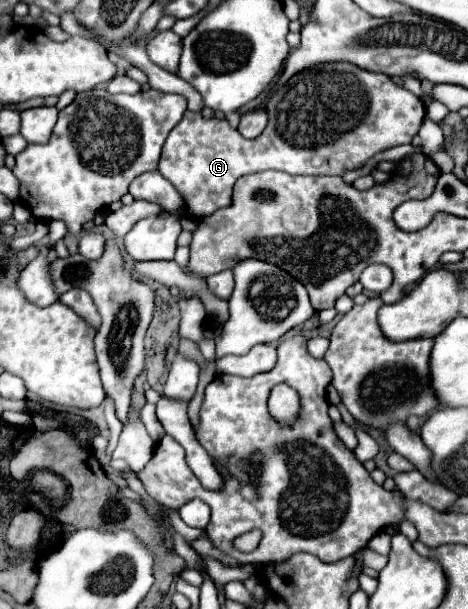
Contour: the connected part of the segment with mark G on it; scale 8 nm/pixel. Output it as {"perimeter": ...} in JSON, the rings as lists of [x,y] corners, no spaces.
{"perimeter":[[[336,62],[336,64],[320,64],[316,68],[304,70],[288,84],[284,84],[266,104],[268,106],[268,126],[262,136],[254,140],[242,138],[242,134],[230,128],[226,118],[204,118],[200,112],[186,112],[180,124],[172,128],[168,134],[162,158],[160,158],[160,174],[170,180],[176,190],[180,190],[186,208],[196,218],[210,216],[218,208],[230,204],[232,186],[244,174],[256,174],[264,170],[282,170],[288,174],[332,174],[342,176],[346,170],[356,170],[366,164],[374,154],[384,152],[392,146],[400,146],[404,142],[412,142],[420,122],[426,114],[424,104],[406,88],[400,88],[392,82],[390,76],[366,72],[358,66]]]}

